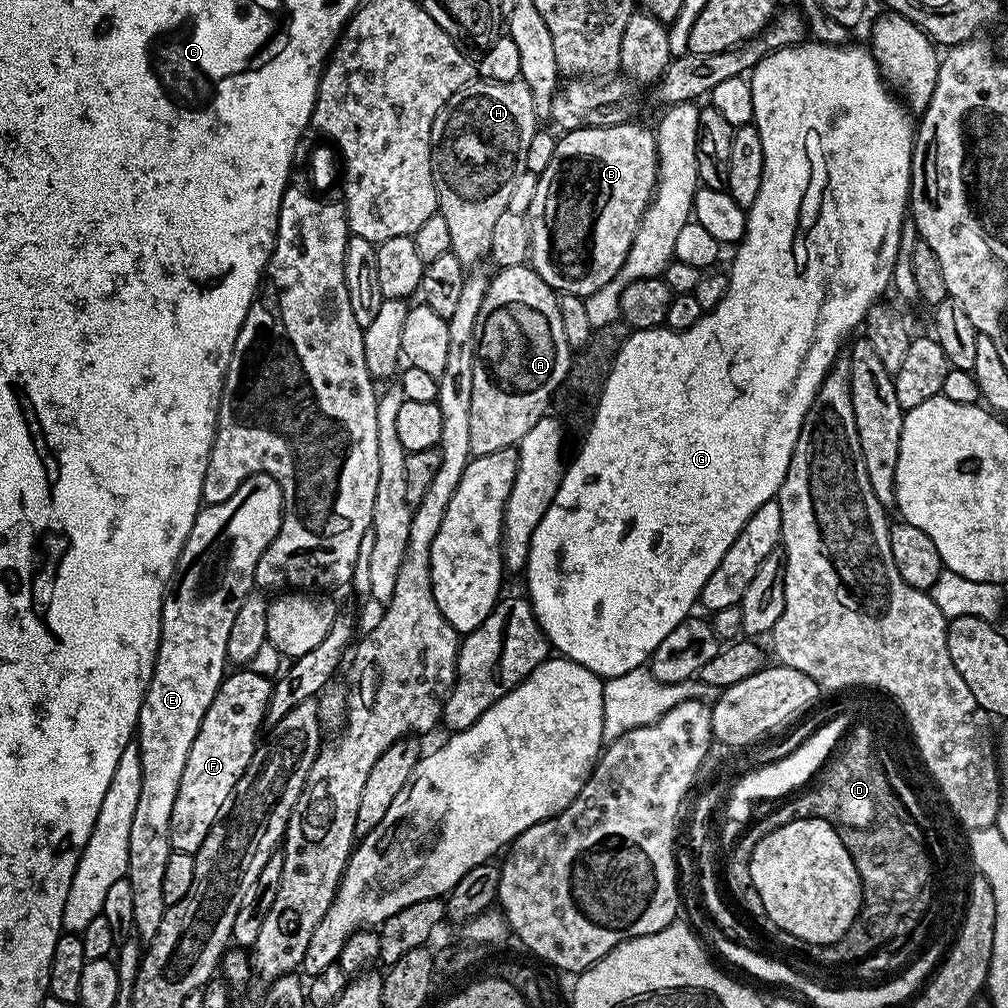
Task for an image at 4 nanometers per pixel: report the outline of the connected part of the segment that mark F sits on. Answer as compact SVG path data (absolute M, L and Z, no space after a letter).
M250 670L229 671L225 675L224 681L218 686L218 690L214 694L214 702L210 702L210 706L202 718L202 726L198 726L198 738L194 738L194 746L190 746L190 754L186 754L186 767L182 769L182 782L178 782L178 798L174 798L174 814L170 814L170 842L172 843L173 852L190 852L194 854L200 849L202 842L206 842L206 834L210 834L210 830L216 825L216 821L220 819L222 813L225 811L226 805L233 799L236 783L244 777L244 772L248 769L252 761L252 755L256 753L258 747L256 735L259 734L260 728L263 729L265 727L264 715L270 702L272 686L273 681L269 677L262 674L254 674Z

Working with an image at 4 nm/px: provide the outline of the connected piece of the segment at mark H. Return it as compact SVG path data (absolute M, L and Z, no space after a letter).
M521 79L511 80L508 83L494 83L485 80L473 81L462 90L454 93L451 98L449 98L446 106L435 116L434 126L431 127L431 172L435 182L436 207L439 216L446 218L446 223L450 229L451 252L456 255L458 262L464 264L465 269L475 269L477 265L479 265L476 263L489 255L491 250L491 234L493 233L494 225L497 223L497 219L501 217L502 212L508 210L511 191L514 190L514 185L518 182L521 174L527 171L527 147L530 146L530 141L538 130L538 124L536 123L538 123L538 117L534 110L533 95L530 92L530 88L526 86Z

